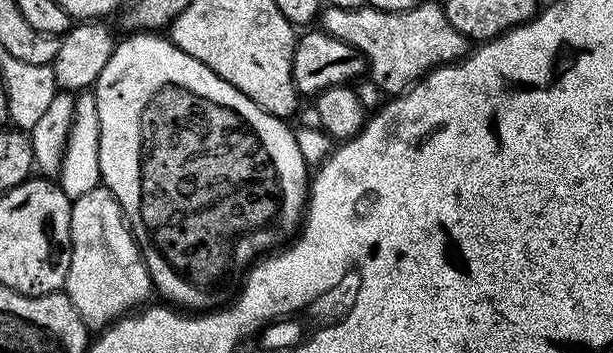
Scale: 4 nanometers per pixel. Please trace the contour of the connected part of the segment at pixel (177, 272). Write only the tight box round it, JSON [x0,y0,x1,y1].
[92,33,311,313]

